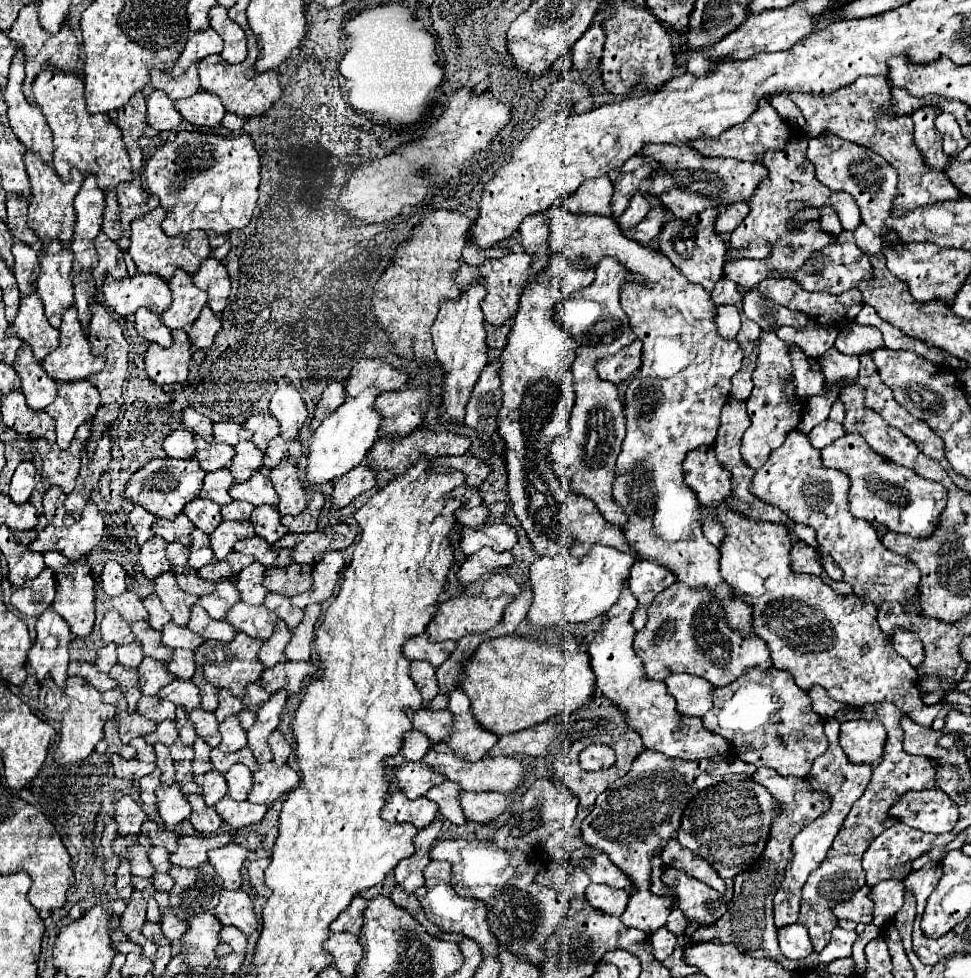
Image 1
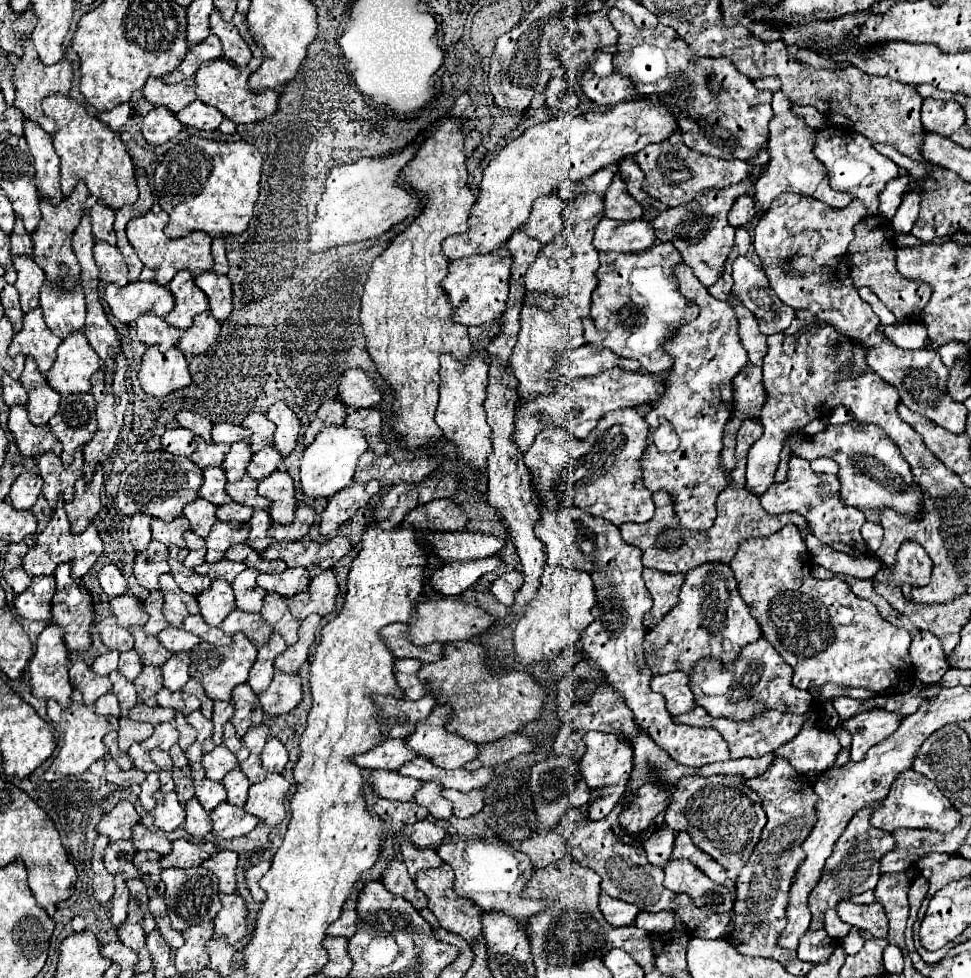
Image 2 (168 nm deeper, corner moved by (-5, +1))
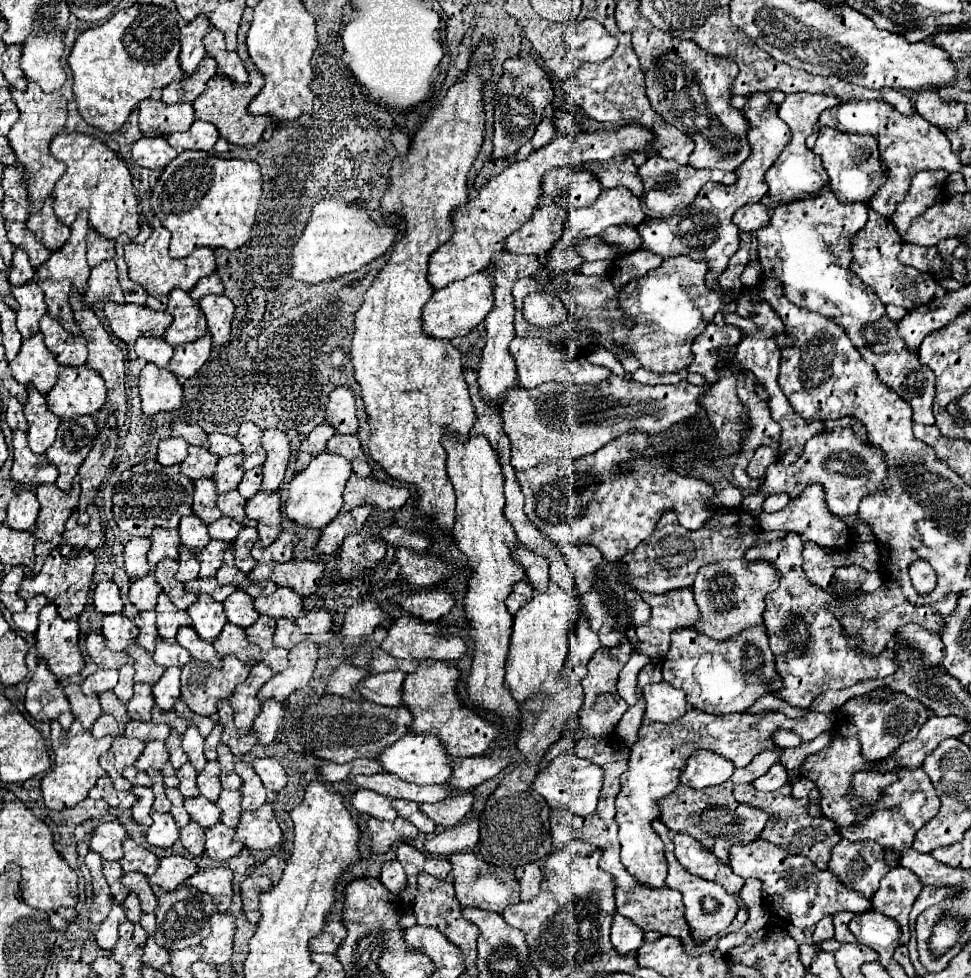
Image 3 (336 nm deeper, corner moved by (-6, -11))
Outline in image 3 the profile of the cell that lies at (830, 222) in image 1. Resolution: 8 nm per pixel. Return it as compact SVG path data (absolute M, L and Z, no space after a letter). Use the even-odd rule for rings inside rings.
M828 188L798 202L778 204L768 226L756 232L762 278L776 280L782 286L784 296L798 308L820 312L822 316L830 316L834 324L844 326L846 336L854 342L862 358L876 368L880 380L912 406L912 420L932 426L936 422L932 414L936 396L932 370L920 364L918 354L908 352L906 344L896 334L896 324L886 316L886 310L872 288L862 284L850 270L852 236L864 228L866 220L866 204L840 202Z

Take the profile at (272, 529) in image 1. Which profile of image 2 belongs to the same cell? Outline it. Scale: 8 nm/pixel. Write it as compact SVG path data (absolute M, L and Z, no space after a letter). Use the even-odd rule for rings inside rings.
M255 510L251 520L249 520L249 538L247 538L247 544L257 550L257 552L263 552L273 540L267 536L267 530L271 526L271 520L269 520L269 512L267 510Z

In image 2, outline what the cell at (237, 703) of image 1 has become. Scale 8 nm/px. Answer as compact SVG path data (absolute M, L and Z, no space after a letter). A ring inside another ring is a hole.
M215 702L215 706L213 706L213 718L211 718L213 720L213 736L211 736L211 740L213 740L215 746L221 744L223 724L229 722L231 712L233 712L233 708L231 708L229 702Z

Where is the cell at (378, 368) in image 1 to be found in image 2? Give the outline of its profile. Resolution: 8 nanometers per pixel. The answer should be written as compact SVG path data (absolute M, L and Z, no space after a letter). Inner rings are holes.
M345 370L339 382L339 400L347 408L371 408L381 400L375 382L363 370Z

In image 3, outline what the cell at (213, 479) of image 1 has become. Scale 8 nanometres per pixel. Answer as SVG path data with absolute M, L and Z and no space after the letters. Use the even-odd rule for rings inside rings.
M202 478L194 482L194 504L192 504L192 512L204 522L204 524L212 524L218 518L222 518L220 508L216 508L216 482L210 478Z

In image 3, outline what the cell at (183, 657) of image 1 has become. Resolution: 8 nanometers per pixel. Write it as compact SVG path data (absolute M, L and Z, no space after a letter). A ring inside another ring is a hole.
M166 668L156 686L152 686L152 694L158 708L172 710L180 698L180 668Z

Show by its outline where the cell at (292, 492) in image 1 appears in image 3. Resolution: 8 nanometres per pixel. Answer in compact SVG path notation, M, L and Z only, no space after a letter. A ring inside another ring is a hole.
M258 492L246 504L248 518L256 518L260 544L272 544L276 536L282 532L282 500L278 492Z

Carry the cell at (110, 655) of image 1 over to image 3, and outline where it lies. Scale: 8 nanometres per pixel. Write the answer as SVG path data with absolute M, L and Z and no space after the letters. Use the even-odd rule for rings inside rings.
M100 668L84 680L82 690L86 694L102 694L106 690L112 690L116 686L116 680L118 680L118 670L102 670Z

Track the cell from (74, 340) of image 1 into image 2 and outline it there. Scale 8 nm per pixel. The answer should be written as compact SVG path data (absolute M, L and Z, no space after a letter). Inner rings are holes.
M83 332L71 334L57 348L57 360L45 374L49 386L67 396L91 390L91 376L101 368L101 358L87 344Z

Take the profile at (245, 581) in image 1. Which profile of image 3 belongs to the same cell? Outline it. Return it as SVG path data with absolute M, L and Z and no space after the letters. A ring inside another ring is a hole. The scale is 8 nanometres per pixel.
M236 590L232 596L224 600L224 610L228 614L228 622L242 626L242 628L252 626L260 616L256 614L254 598L248 596L248 592L240 592L240 590Z

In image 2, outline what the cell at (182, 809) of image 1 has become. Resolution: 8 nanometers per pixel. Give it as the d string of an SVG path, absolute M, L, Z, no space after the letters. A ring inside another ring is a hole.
M175 792L169 794L161 794L155 796L157 806L153 808L153 824L163 830L163 832L171 832L175 828L179 828L183 824L183 816L185 816L185 808L177 802Z

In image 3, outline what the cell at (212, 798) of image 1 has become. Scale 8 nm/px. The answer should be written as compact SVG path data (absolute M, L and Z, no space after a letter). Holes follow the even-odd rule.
M196 796L196 798L188 798L184 802L184 808L186 812L190 814L190 818L194 822L198 822L202 828L210 828L214 826L216 822L220 822L220 808L210 802L210 800L204 800L204 796Z

